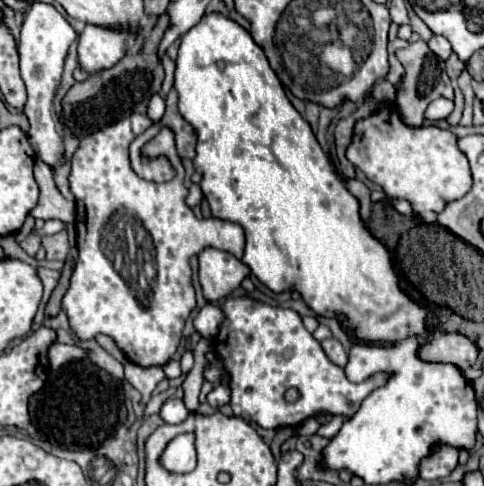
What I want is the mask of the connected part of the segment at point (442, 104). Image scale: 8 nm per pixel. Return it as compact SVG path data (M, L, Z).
M437 98L437 100L433 100L433 102L427 106L425 118L427 118L429 122L437 122L437 120L447 118L451 112L453 112L453 100Z

